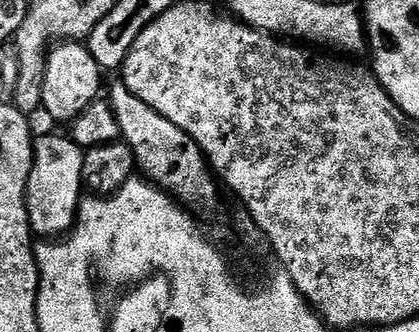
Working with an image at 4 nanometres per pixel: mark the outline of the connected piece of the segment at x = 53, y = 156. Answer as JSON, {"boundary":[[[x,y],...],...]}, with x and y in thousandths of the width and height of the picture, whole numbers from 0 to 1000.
{"boundary":[[[169,407],[153,410],[105,410],[84,425],[76,452],[76,494],[67,524],[67,557],[57,596],[62,602],[62,633],[67,636],[67,666],[79,702],[95,717],[143,717],[172,696],[174,675],[186,660],[191,636],[191,605],[196,599],[196,488],[200,458],[184,440]]]}

